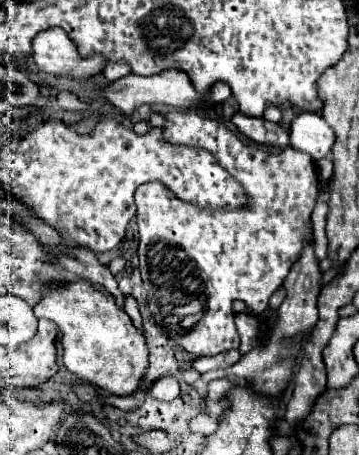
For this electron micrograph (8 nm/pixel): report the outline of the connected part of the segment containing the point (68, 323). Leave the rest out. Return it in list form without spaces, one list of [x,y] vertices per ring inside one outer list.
[[[78,279],[74,283],[64,283],[64,285],[48,285],[44,289],[42,301],[34,307],[34,315],[50,319],[58,325],[62,333],[62,347],[64,347],[64,359],[62,359],[64,367],[70,373],[74,373],[78,379],[88,381],[90,385],[96,385],[118,397],[132,395],[138,389],[148,369],[148,347],[144,335],[132,325],[126,311],[116,307],[114,297],[102,293],[102,287],[90,285],[84,279]]]

